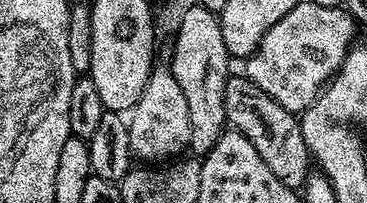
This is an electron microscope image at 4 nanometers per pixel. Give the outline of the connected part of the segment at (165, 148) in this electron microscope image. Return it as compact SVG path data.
M164 63L157 64L127 122L131 156L135 160L142 160L139 161L142 163L160 163L181 156L190 146L189 124L188 103L184 91L172 76L169 66Z

